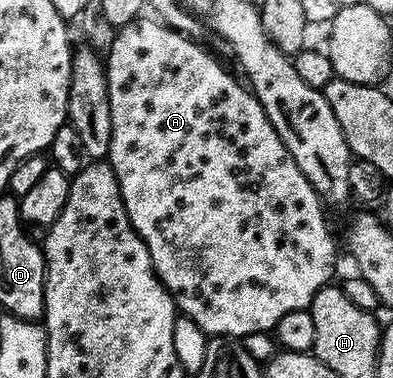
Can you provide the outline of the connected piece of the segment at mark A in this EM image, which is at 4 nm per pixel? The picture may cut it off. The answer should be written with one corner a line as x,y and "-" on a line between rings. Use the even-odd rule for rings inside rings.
139,18
128,22
123,28
117,29
113,33
114,45
110,48
110,53
105,53
104,63
106,65
106,89
108,90
108,98
110,99
110,117
112,118
112,142
110,143
110,154
108,163
114,176
118,179
118,189
122,195
122,201
126,207
128,218
132,222
132,226
140,234
140,238
144,242
144,246
148,246
148,254
154,263
154,273
162,279
162,285
169,290
170,296
175,302
177,311
181,315
187,316
192,322
196,322
196,326
200,326
200,330
206,333
207,337
212,336
233,336
235,338
247,338
246,336
254,336
257,332
269,333
280,322
280,318
284,318
284,314
288,314
292,310
300,310
301,308
309,309
312,298
316,298
316,294
331,283
330,280
334,276
334,263
337,262
338,256
334,253
334,236
330,233
330,228
326,225
326,216
322,213
324,209
323,201
319,200
316,190
308,182
308,178
304,178
304,174
300,170
300,166
296,166
294,155
284,146
284,142
276,134
276,130
272,126
272,122
268,122
268,118
264,114
264,110
260,106
260,102
254,97
254,93
250,91
245,83
233,80
204,49
198,45
191,37
184,36
180,32
175,32
173,28
167,28
165,24
157,19

